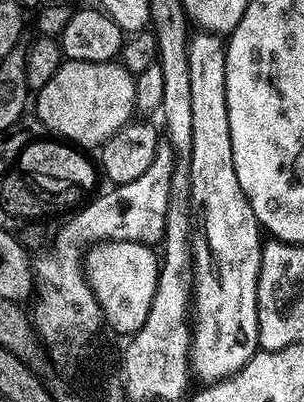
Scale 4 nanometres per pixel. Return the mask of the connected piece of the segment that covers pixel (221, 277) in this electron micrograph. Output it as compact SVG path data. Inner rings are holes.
M195 32L190 35L189 80L193 88L193 136L189 159L190 209L193 211L193 233L190 235L190 261L193 263L193 297L189 305L191 348L189 370L203 381L214 384L236 374L260 349L259 313L257 312L257 280L263 242L259 221L253 208L237 184L237 172L233 168L233 140L229 136L229 108L225 100L225 60L227 48L224 39L217 34Z

